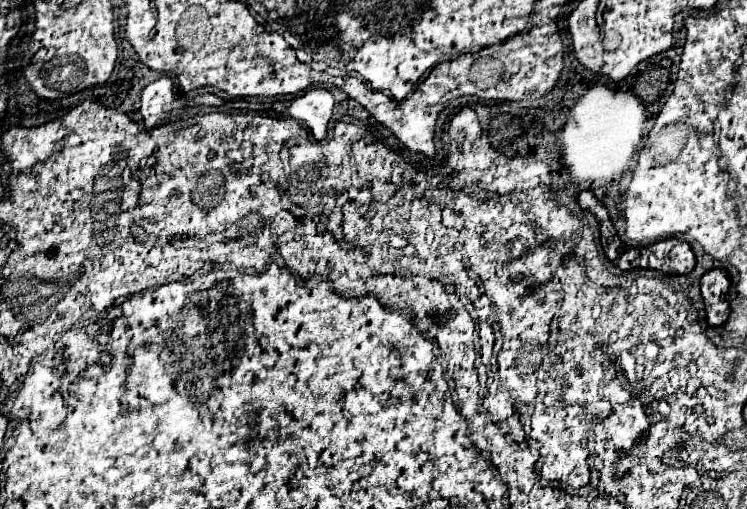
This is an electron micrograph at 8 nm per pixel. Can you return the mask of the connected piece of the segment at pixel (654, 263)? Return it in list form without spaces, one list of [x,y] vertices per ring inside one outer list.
[[[668,238],[651,244],[647,247],[647,252],[641,253],[642,268],[660,270],[664,274],[688,274],[694,270],[694,266],[696,266],[696,258],[690,244],[678,238]]]

